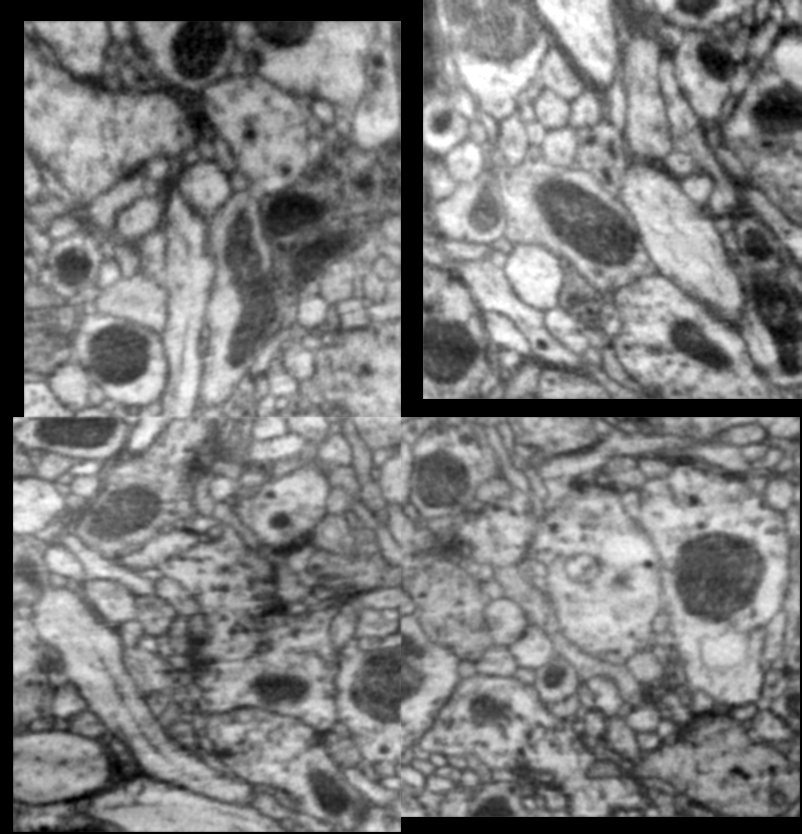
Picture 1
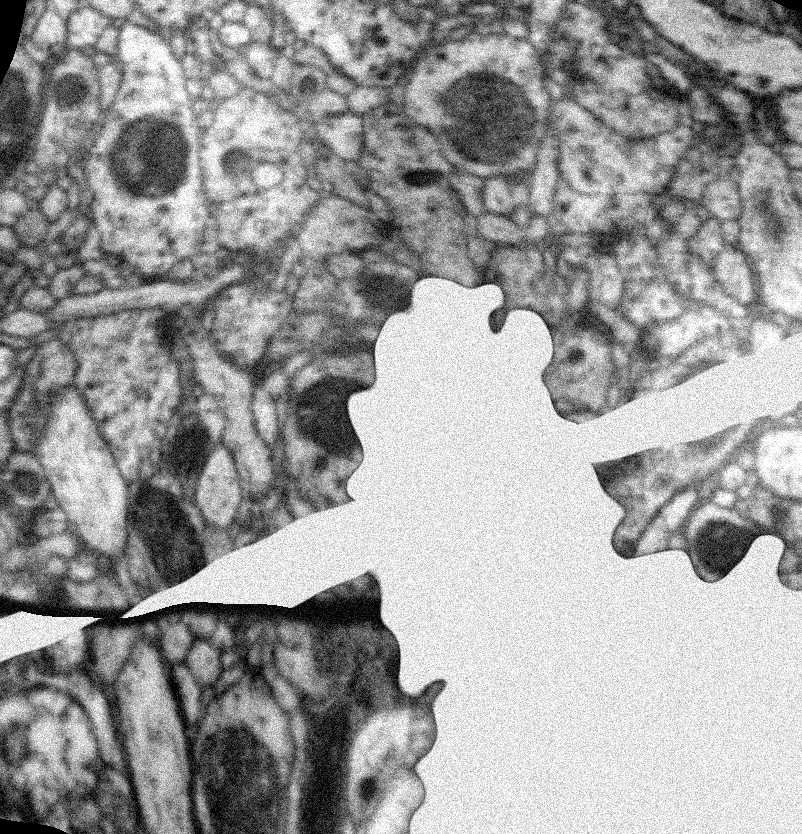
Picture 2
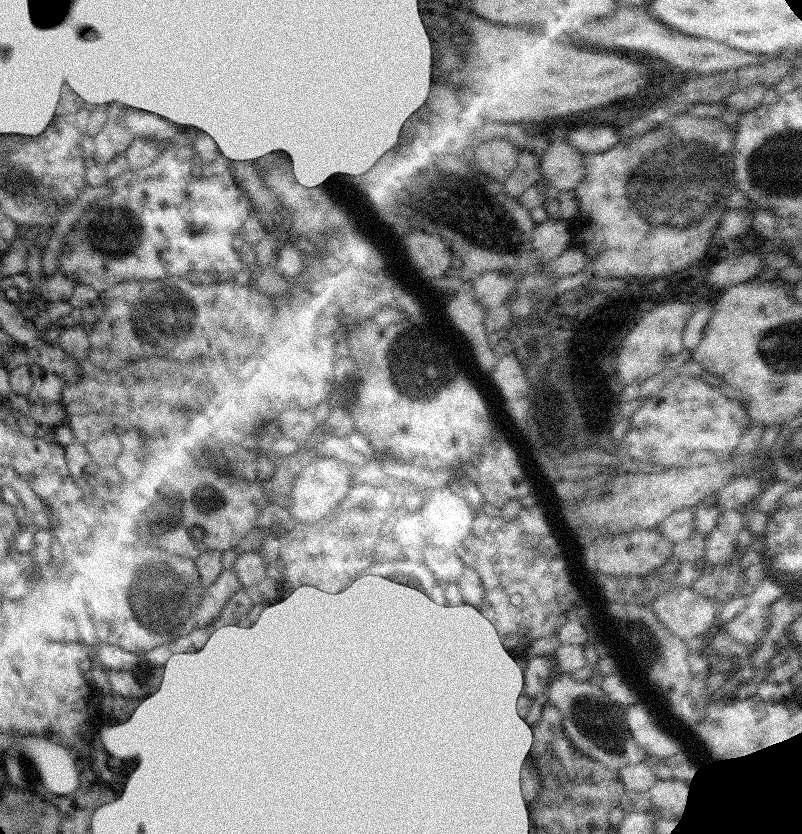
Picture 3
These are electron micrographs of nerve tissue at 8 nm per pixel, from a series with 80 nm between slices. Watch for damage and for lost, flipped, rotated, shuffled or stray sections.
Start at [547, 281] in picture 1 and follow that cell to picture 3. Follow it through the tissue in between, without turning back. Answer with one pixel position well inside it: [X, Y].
[420, 255]

